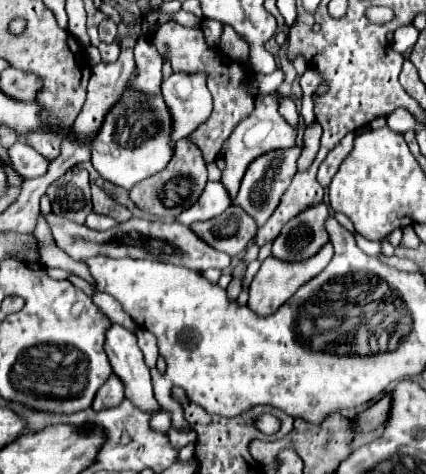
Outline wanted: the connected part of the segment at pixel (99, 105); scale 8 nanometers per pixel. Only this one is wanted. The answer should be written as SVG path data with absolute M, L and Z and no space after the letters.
M132 47L122 49L118 63L98 63L92 67L88 99L78 119L74 121L74 131L78 131L78 135L90 135L90 131L94 131L98 123L102 123L102 115L106 115L106 109L110 109L126 89L126 81L134 67L136 63Z

